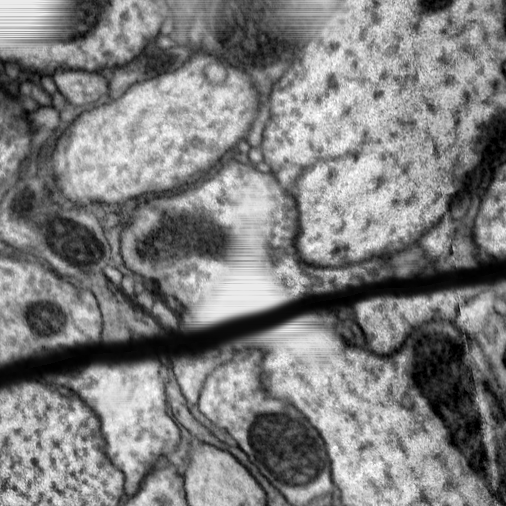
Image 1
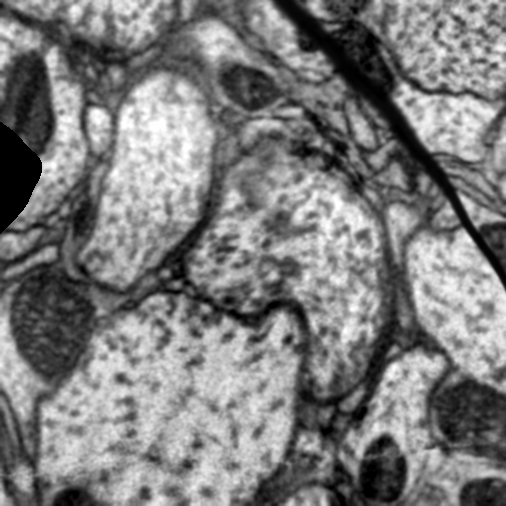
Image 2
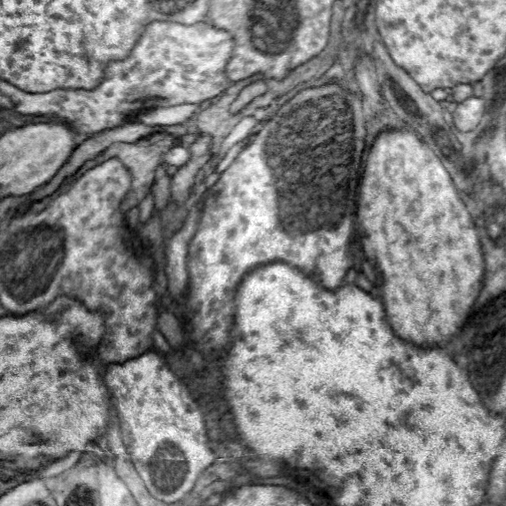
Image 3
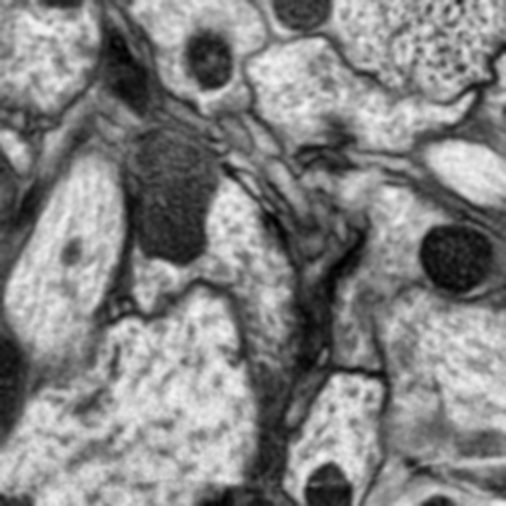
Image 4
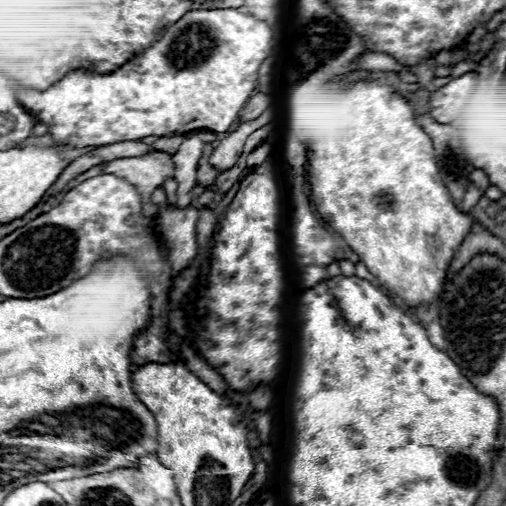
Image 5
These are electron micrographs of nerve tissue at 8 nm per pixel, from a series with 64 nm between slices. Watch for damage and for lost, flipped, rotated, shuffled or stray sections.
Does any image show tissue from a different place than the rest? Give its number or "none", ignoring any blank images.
none

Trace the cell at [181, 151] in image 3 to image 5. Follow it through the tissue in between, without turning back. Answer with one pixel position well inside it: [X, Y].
[186, 159]

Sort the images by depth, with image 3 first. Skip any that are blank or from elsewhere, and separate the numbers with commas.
3, 4, 5, 1, 2

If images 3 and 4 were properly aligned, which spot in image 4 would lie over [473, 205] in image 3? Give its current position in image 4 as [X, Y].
[12, 254]

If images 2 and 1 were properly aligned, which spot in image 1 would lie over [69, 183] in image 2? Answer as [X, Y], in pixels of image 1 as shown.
[133, 49]

